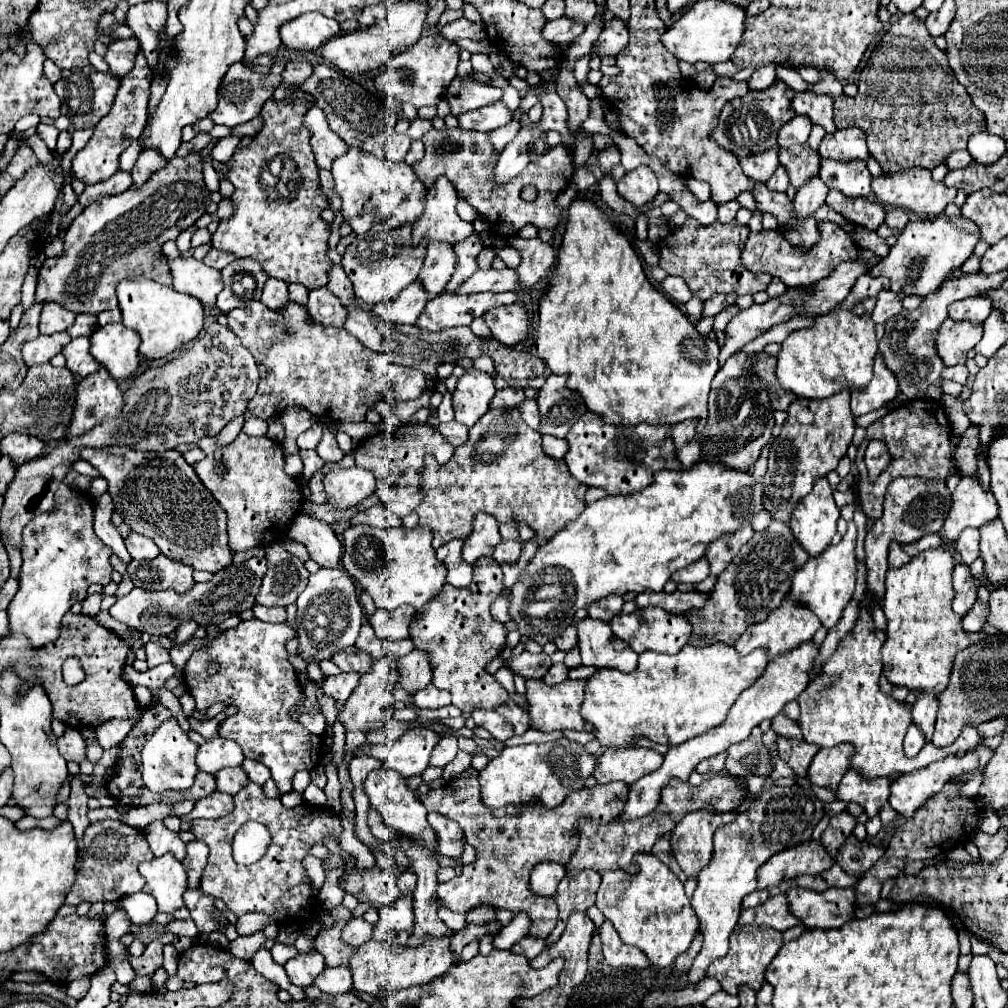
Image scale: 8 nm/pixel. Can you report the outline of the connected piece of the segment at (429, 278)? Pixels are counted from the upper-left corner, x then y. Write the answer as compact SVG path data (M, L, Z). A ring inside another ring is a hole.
M429 242L427 256L423 262L423 268L419 272L419 280L423 282L425 290L431 294L431 298L439 296L453 276L457 266L457 256L451 244L447 242Z

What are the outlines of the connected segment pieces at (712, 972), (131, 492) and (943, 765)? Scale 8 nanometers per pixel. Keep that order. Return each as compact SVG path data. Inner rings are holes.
M737 926L731 934L731 946L727 956L717 958L711 962L711 966L707 968L707 976L713 976L719 984L721 990L729 992L729 994L737 994L737 986L739 984L747 984L753 990L759 990L763 984L763 974L765 968L771 964L771 960L775 958L775 954L779 952L779 948L783 946L783 934L779 930L767 928L767 926Z
M81 448L81 458L97 468L97 472L109 482L115 512L123 516L133 532L151 538L161 554L207 572L217 572L231 564L227 514L197 478L193 466L185 462L181 452L129 450L127 454L115 456L99 448Z
M979 744L975 750L969 750L965 752L963 756L957 756L957 754L949 754L929 766L923 766L915 772L909 772L909 774L903 774L899 776L893 786L891 786L891 796L889 796L889 804L903 816L909 816L917 810L917 806L921 806L921 802L925 802L929 796L937 794L937 790L941 790L947 782L951 780L963 780L967 774L973 774L973 772L979 772L985 768L985 764L993 758L995 750L991 750L989 746L985 744Z

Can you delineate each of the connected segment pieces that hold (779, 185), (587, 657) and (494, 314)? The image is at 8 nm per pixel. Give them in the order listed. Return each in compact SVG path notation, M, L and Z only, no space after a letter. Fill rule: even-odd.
M783 164L777 166L775 174L767 180L767 186L769 186L769 190L777 190L777 192L785 192L785 190L787 190L787 186L789 186L789 176L787 176L787 170L785 170Z
M587 616L577 622L577 634L577 646L585 666L617 668L621 672L633 672L637 668L637 654L611 632L607 622Z
M517 304L497 306L489 312L485 312L483 320L487 322L493 338L505 346L517 344L517 342L525 340L525 336L527 336L527 328L529 328L527 312L525 312L525 308L521 308Z

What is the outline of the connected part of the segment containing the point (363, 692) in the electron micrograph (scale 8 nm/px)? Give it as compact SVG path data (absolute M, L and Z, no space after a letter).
M383 656L379 660L373 662L371 670L361 674L361 680L359 680L359 686L353 690L351 698L345 702L343 710L339 712L339 720L343 722L345 730L363 730L363 732L369 732L369 730L375 730L375 728L381 728L385 722L389 722L393 718L393 690L399 682L401 674L399 674L399 668L397 668L397 658L395 656Z

